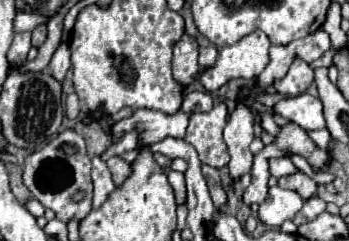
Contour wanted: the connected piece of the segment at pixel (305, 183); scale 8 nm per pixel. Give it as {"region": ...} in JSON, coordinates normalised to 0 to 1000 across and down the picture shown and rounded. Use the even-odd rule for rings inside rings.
{"region":[[[848,714],[825,739],[802,739],[802,780],[825,780],[825,788],[848,788],[865,830],[883,830],[888,813],[911,805],[911,763],[900,747],[888,747],[877,722]]]}

